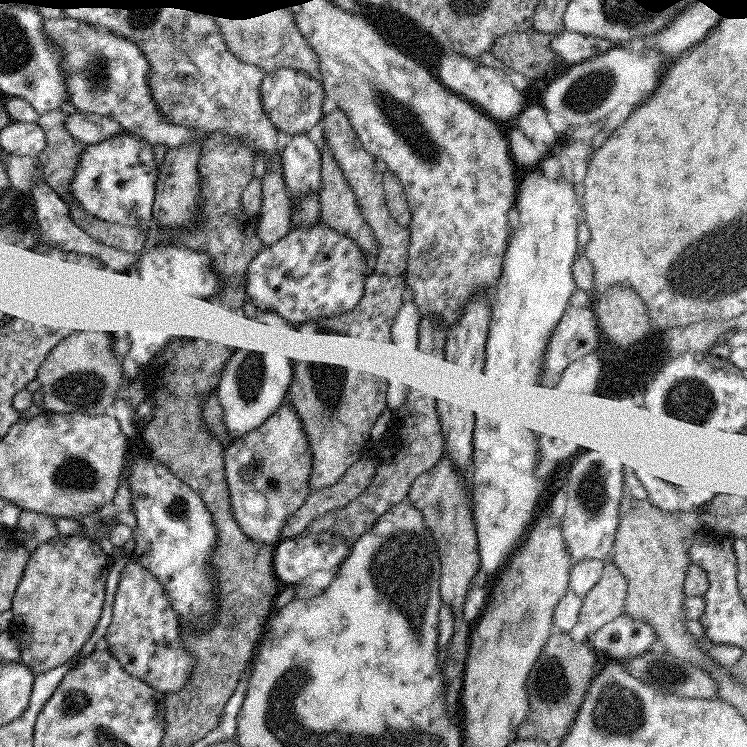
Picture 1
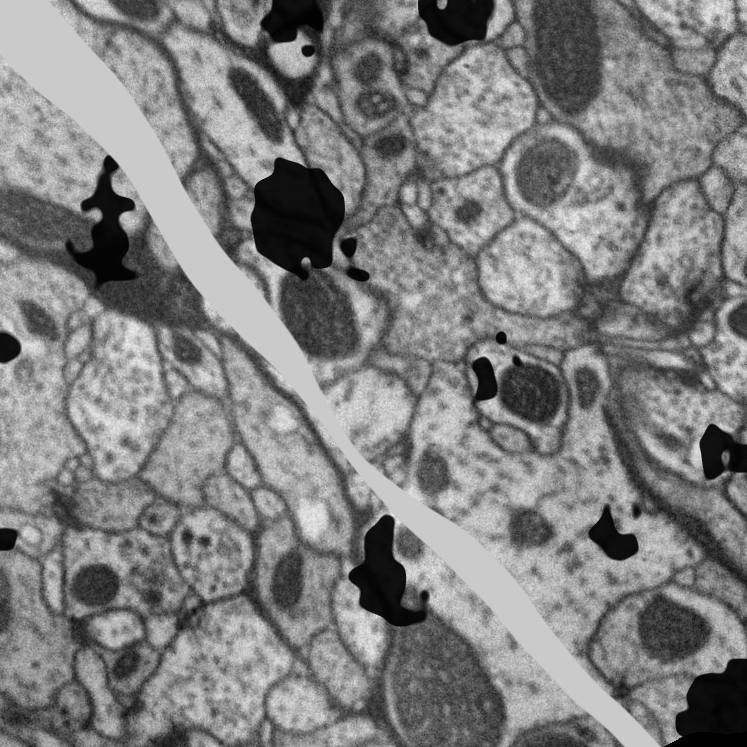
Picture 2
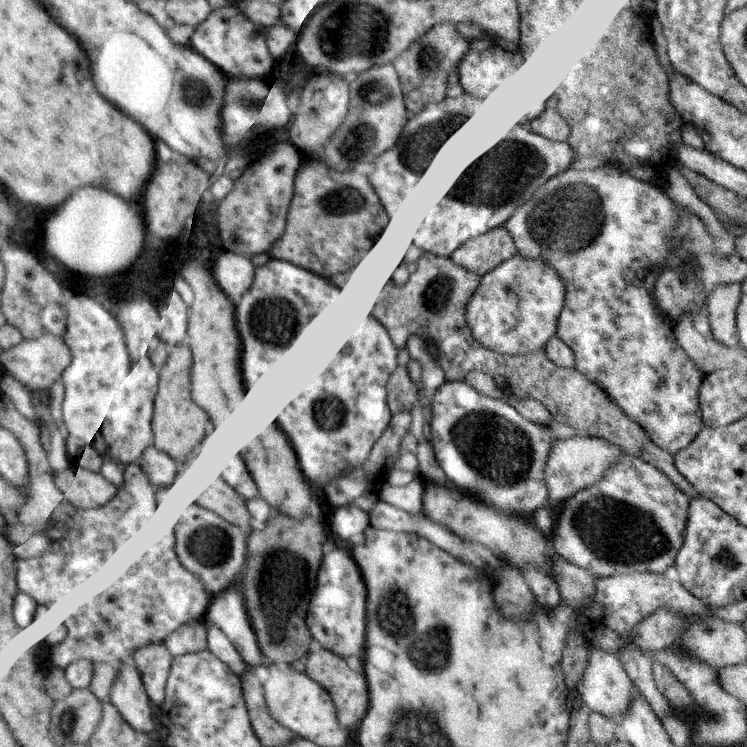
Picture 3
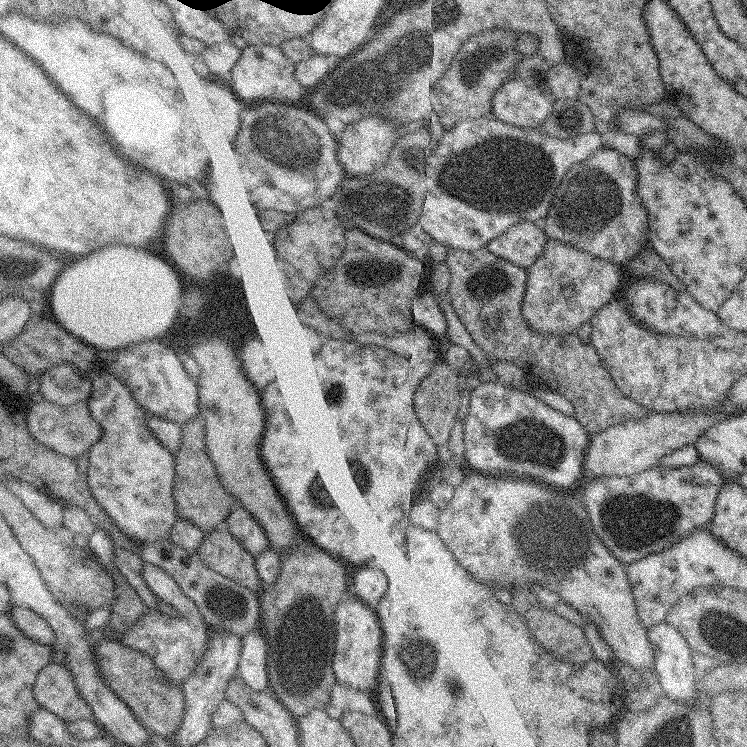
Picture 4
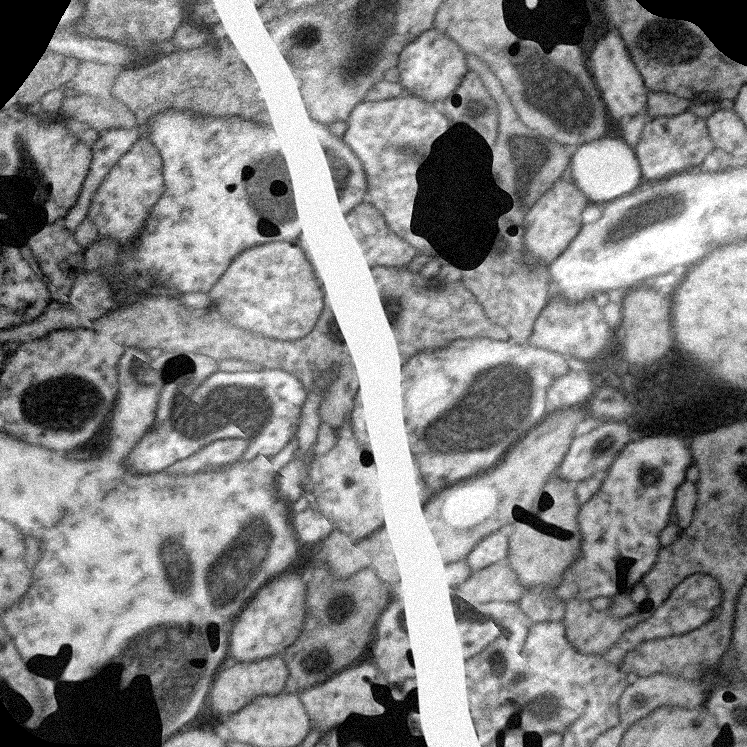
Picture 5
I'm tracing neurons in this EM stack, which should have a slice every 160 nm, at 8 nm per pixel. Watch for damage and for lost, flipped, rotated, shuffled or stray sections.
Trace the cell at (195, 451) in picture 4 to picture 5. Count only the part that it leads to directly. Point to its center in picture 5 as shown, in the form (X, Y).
(542, 544)

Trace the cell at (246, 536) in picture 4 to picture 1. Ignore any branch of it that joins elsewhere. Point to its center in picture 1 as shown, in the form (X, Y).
(585, 573)

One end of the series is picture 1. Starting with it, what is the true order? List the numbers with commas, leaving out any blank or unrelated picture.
1, 2, 5, 3, 4

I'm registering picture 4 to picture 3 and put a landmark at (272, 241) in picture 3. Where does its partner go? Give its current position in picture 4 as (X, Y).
(325, 314)

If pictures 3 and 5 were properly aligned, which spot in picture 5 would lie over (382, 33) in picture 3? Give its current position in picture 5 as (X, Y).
(541, 93)

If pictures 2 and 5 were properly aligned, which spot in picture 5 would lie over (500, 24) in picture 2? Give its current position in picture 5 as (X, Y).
(410, 69)

